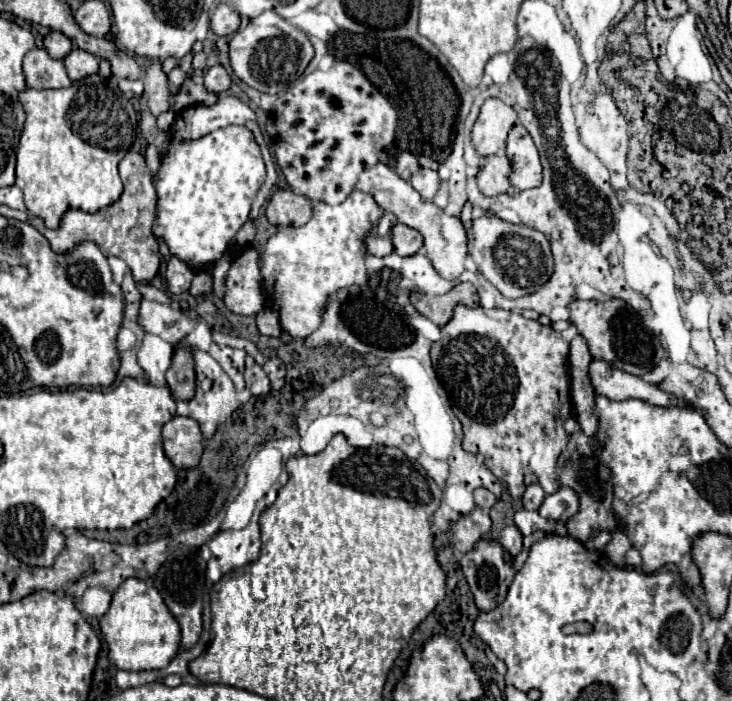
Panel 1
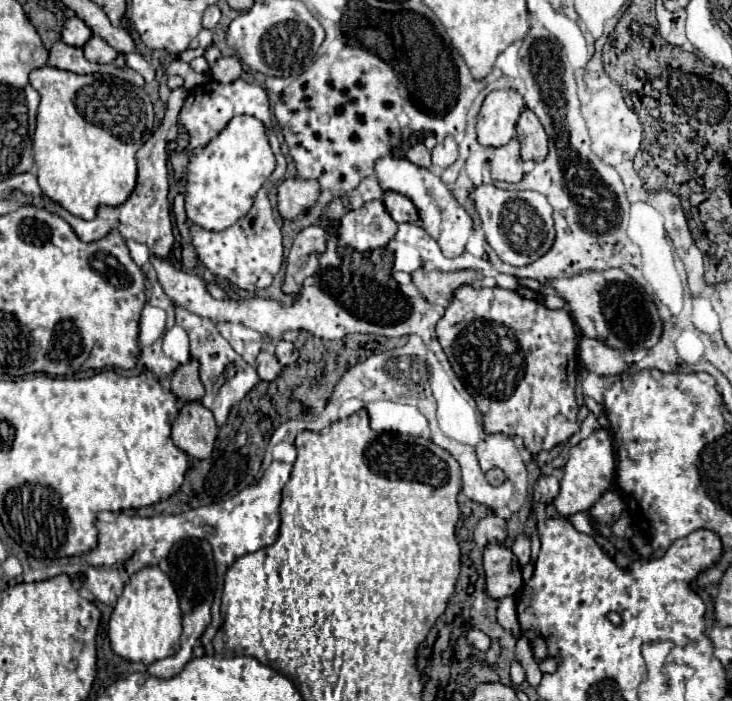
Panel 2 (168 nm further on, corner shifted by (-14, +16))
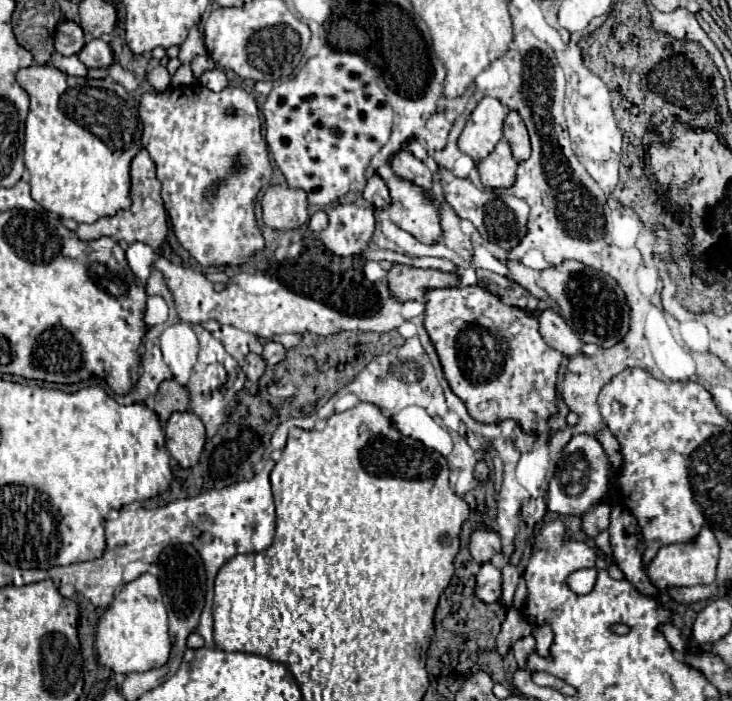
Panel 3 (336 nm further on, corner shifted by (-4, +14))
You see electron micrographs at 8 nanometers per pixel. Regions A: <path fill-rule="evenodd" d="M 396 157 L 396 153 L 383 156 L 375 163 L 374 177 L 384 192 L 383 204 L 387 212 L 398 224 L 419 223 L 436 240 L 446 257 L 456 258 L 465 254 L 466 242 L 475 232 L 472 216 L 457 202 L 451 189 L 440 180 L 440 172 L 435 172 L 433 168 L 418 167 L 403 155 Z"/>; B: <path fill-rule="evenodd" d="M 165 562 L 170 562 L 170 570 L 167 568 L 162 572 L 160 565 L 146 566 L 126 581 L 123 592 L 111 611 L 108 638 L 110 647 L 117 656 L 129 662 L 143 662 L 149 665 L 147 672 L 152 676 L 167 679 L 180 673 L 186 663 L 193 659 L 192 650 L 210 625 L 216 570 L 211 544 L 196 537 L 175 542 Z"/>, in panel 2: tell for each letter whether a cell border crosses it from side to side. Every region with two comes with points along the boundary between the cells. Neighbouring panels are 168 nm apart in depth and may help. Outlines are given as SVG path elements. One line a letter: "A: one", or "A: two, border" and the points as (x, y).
A: two, border (384, 193), (389, 190), (405, 195), (417, 209), (419, 222)
B: two, border (166, 570), (181, 612), (180, 646), (168, 657), (148, 664)

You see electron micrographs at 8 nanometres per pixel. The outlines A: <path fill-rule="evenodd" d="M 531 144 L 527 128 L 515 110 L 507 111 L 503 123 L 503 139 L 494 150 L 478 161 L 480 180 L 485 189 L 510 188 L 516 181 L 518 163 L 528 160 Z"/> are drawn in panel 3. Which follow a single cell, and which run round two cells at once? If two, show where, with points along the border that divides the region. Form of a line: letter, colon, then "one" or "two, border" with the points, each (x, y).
A: two, border (503, 139), (509, 145), (511, 155), (518, 162)

